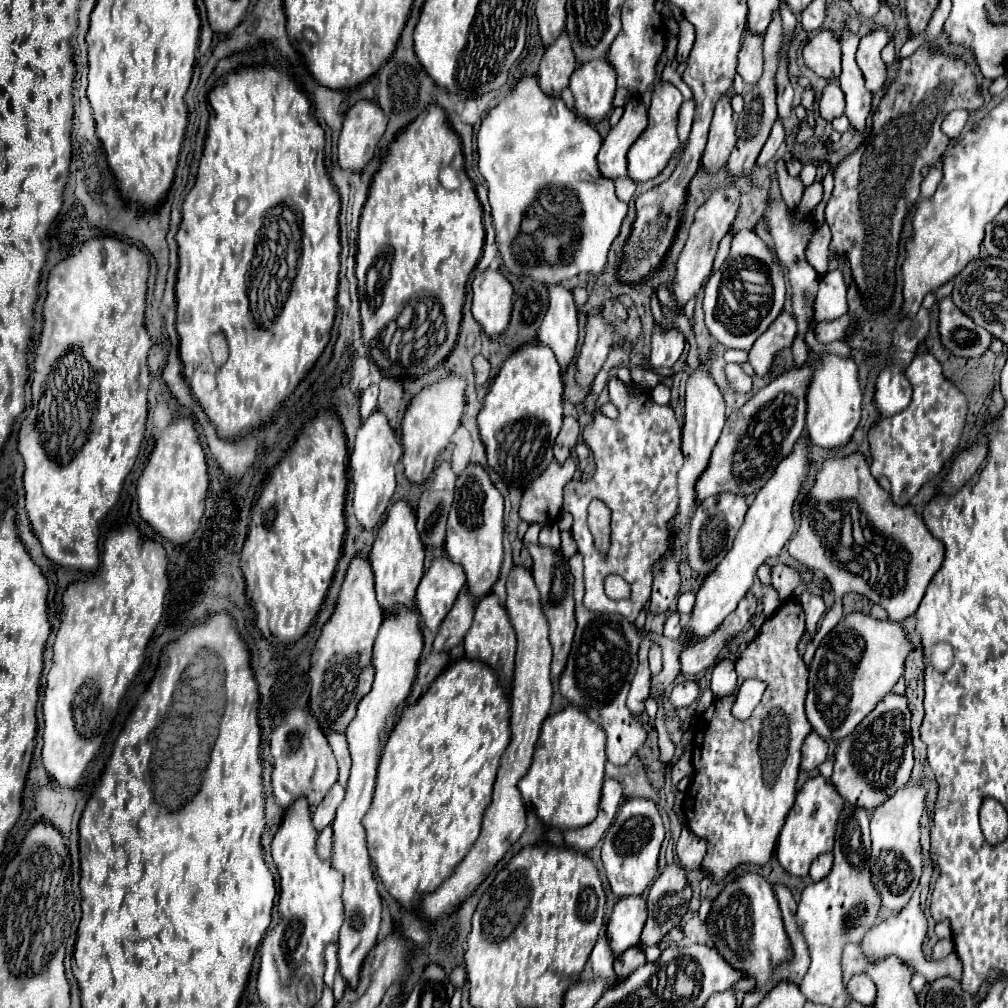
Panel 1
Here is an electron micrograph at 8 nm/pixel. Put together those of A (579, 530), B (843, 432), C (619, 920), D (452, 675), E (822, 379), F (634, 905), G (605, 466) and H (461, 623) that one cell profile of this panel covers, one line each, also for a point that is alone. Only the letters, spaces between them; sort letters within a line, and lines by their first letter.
A G
B E
C F
D
H

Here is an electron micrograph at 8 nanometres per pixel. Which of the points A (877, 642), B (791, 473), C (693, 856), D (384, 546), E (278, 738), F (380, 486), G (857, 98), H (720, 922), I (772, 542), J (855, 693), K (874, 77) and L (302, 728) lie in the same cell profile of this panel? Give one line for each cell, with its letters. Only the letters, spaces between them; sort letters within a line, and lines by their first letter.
A J
B I
C
D
E L
F
G
H
K

